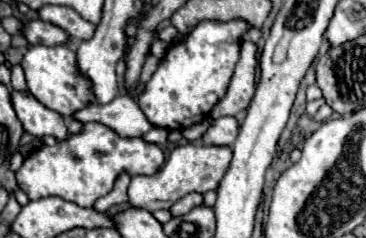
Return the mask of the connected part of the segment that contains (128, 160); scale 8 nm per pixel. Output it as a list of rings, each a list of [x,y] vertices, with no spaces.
[[[86,123],[84,133],[70,135],[68,141],[56,143],[52,147],[44,145],[28,155],[16,173],[16,181],[18,187],[30,197],[30,201],[60,197],[80,207],[92,207],[100,197],[112,191],[120,175],[152,175],[158,173],[162,165],[164,153],[158,145],[148,145],[138,137],[124,139],[112,133],[112,129],[108,129],[106,125]]]

